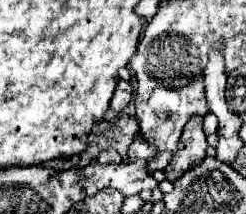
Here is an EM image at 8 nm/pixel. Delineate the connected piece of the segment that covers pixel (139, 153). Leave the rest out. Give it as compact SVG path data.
M135 137L135 141L133 141L133 145L131 145L131 149L129 149L129 159L131 161L137 161L137 159L151 159L151 157L155 157L155 153L153 153L153 149L143 141L143 137Z

